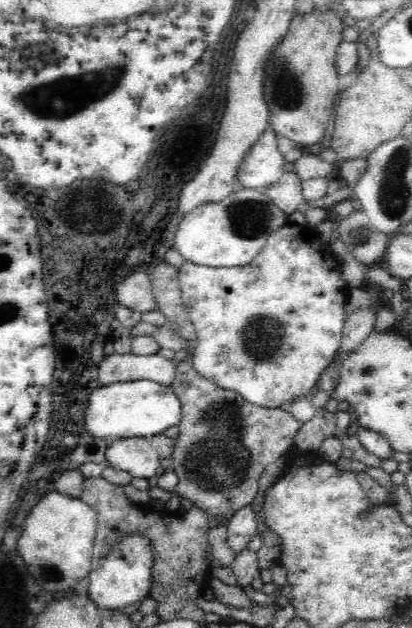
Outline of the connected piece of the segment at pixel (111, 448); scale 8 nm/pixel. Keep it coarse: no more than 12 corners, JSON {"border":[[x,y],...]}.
{"border":[[147,437],[114,438],[105,460],[134,478],[161,471]]}

